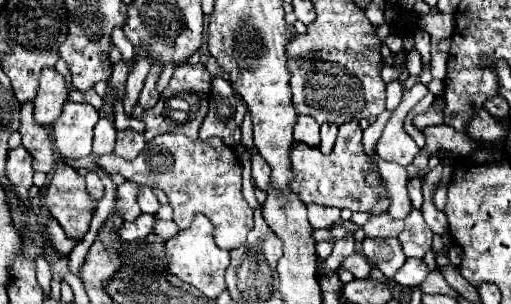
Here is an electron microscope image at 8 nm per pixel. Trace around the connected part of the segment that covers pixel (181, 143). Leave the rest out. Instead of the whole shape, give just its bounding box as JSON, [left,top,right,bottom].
[99,134,253,250]

